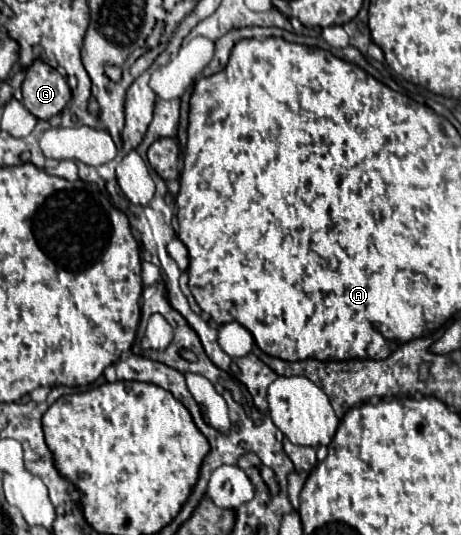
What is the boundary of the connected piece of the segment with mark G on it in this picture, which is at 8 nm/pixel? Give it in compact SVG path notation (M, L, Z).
M36 59L22 83L22 103L38 119L58 115L70 101L70 87L66 79L48 63Z

